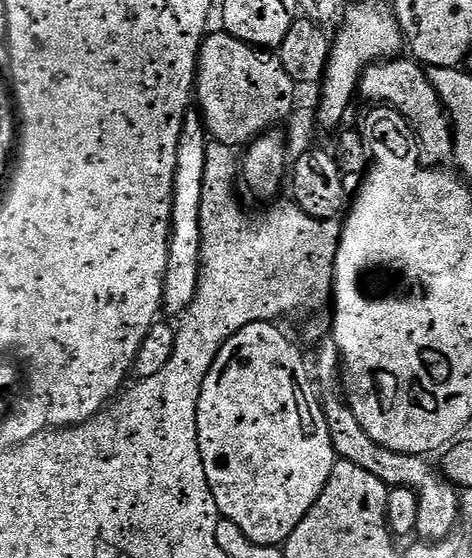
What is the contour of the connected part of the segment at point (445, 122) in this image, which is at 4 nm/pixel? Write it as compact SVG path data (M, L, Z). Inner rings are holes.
M402 58L388 59L365 69L360 78L359 98L369 105L383 105L403 114L417 137L420 164L427 169L443 166L455 154L455 132L448 110L437 95L427 70L411 58Z

